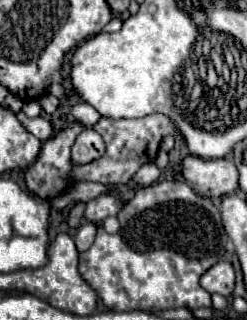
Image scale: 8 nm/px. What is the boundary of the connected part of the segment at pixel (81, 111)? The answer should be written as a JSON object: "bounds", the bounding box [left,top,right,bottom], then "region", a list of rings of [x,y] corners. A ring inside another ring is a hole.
{"bounds":[71,102,101,126],"region":[[[85,102],[73,104],[73,106],[71,106],[71,114],[73,114],[77,120],[81,120],[83,124],[87,124],[87,126],[93,126],[93,124],[101,118],[101,114],[99,114],[93,106],[89,106],[89,104],[85,104]]]}

